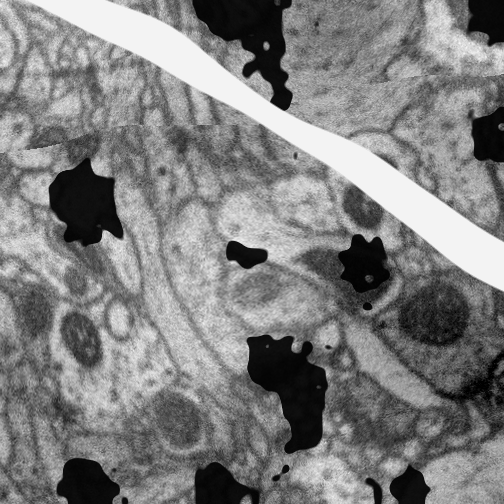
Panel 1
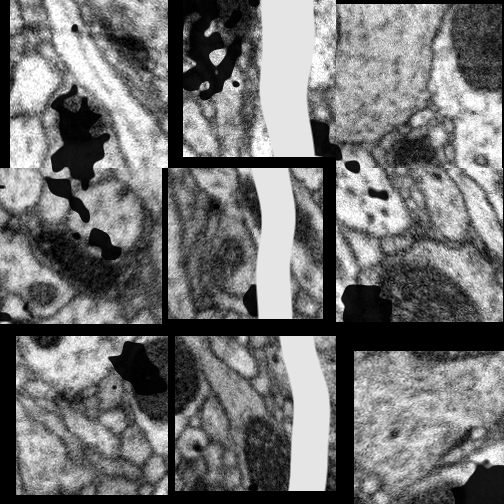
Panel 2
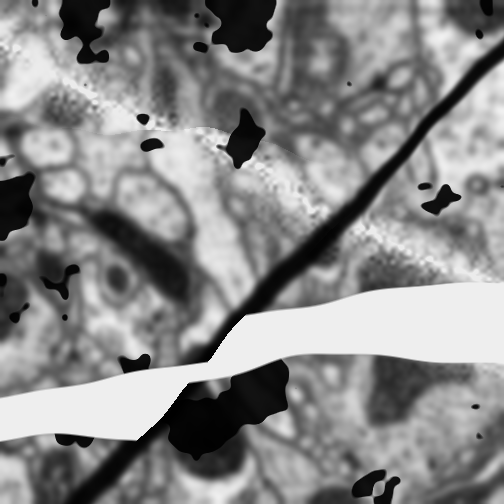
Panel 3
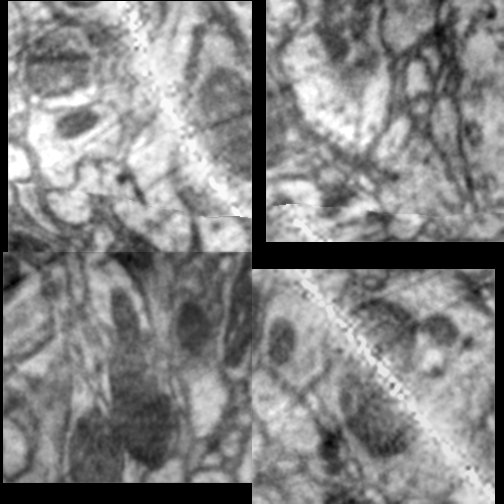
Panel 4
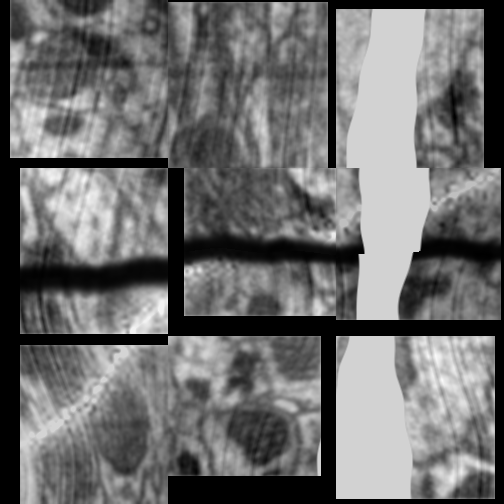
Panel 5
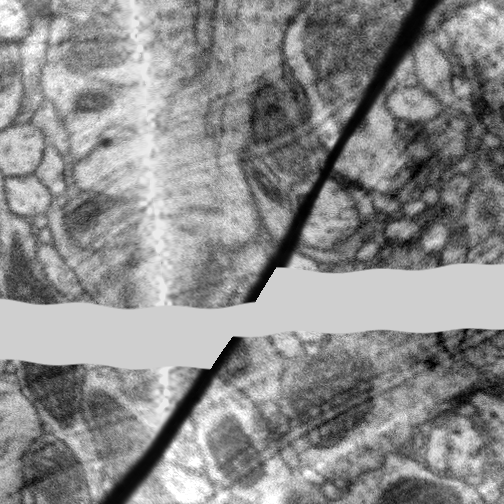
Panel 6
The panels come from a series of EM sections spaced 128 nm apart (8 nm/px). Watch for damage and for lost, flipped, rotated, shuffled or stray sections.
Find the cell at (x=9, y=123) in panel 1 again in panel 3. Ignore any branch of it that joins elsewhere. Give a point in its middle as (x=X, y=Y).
(x=47, y=148)

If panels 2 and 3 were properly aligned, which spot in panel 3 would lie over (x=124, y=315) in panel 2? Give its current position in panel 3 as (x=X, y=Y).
(x=194, y=314)

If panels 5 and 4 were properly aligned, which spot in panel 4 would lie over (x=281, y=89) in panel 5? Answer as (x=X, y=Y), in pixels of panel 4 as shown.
(x=317, y=42)

